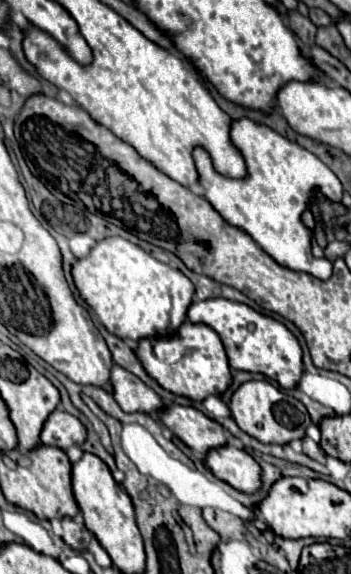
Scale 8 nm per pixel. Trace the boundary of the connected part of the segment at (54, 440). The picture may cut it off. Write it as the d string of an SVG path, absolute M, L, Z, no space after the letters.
M60 406L50 414L50 418L46 420L42 434L40 434L42 444L56 446L62 450L66 450L74 444L84 444L84 440L86 440L84 424Z

